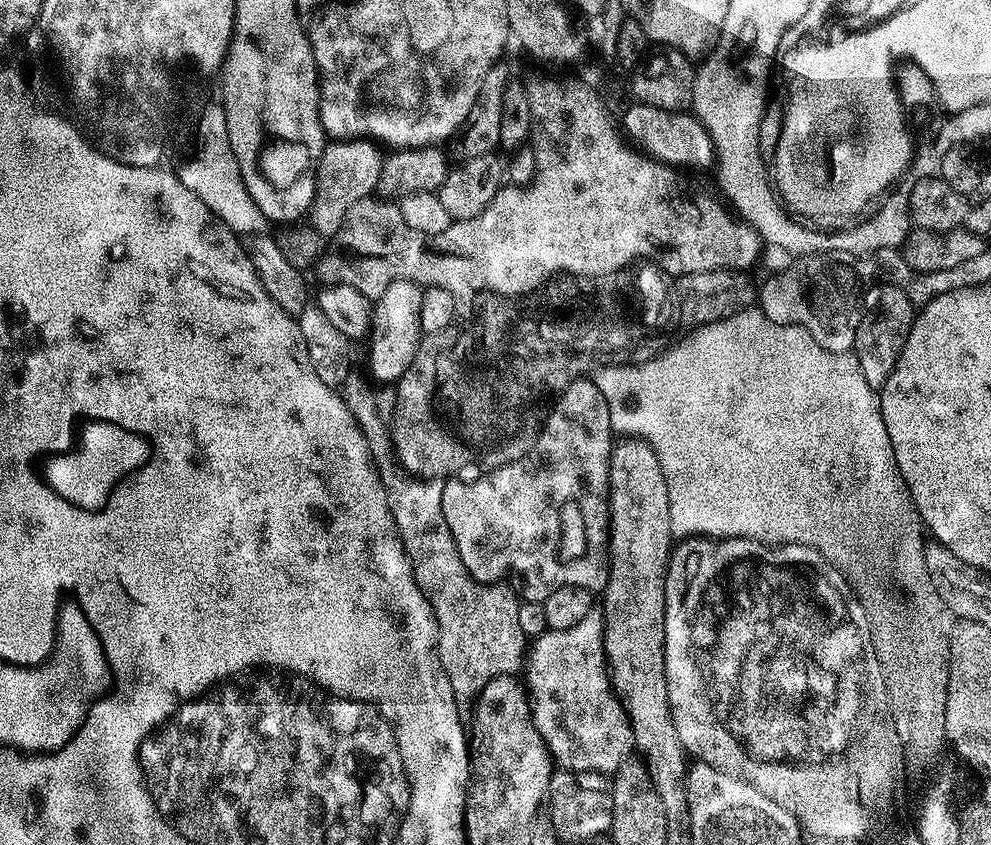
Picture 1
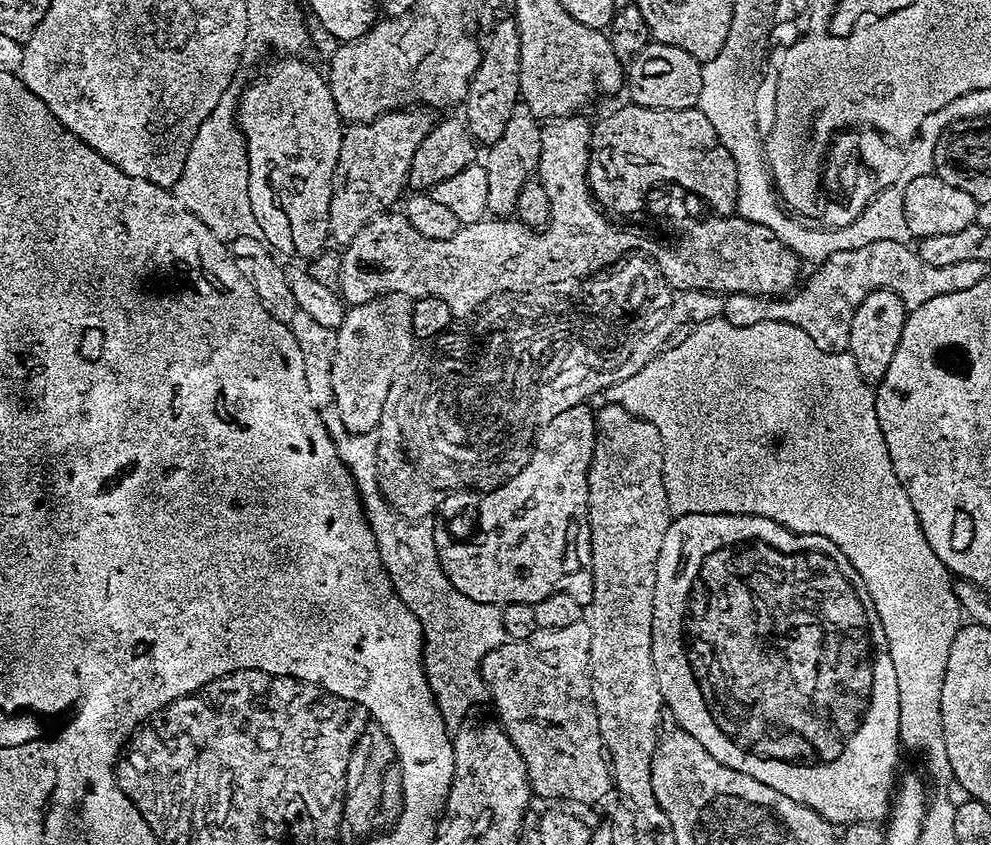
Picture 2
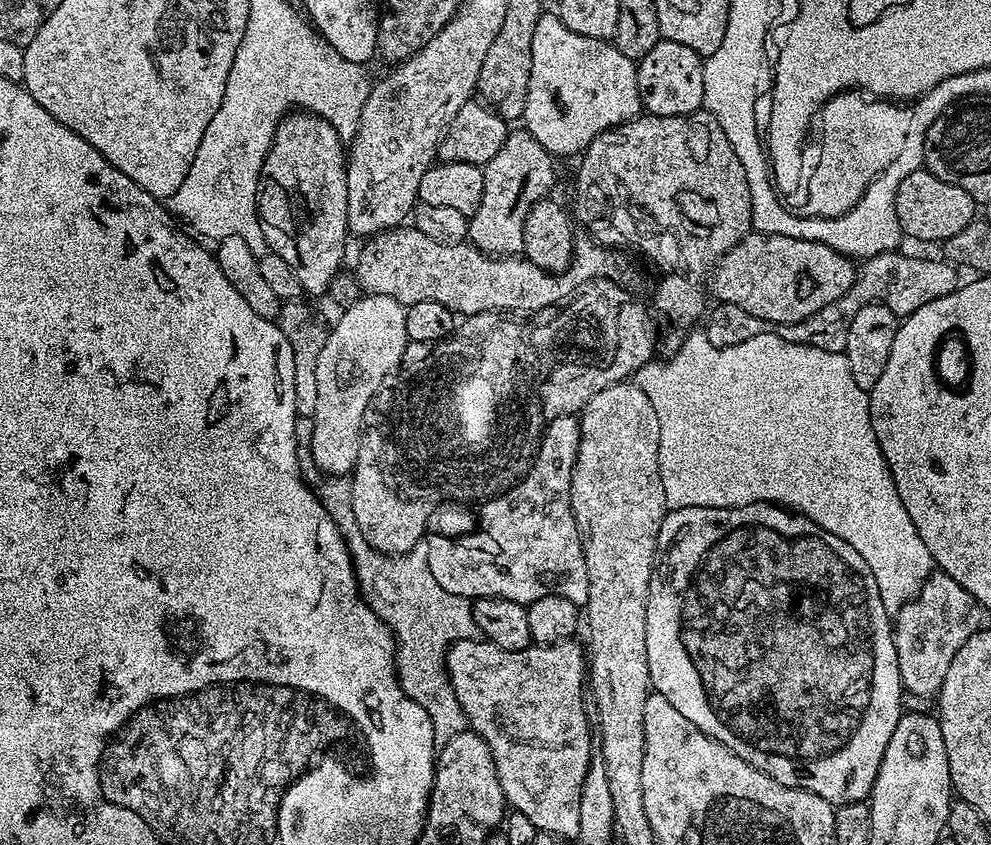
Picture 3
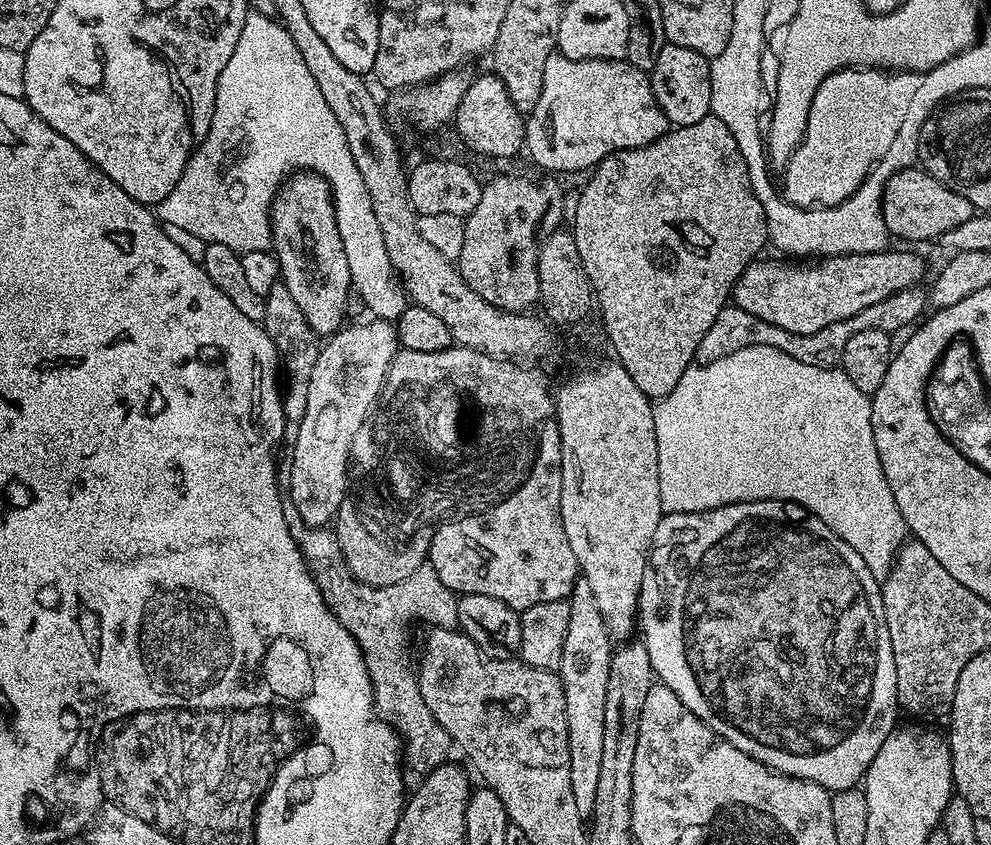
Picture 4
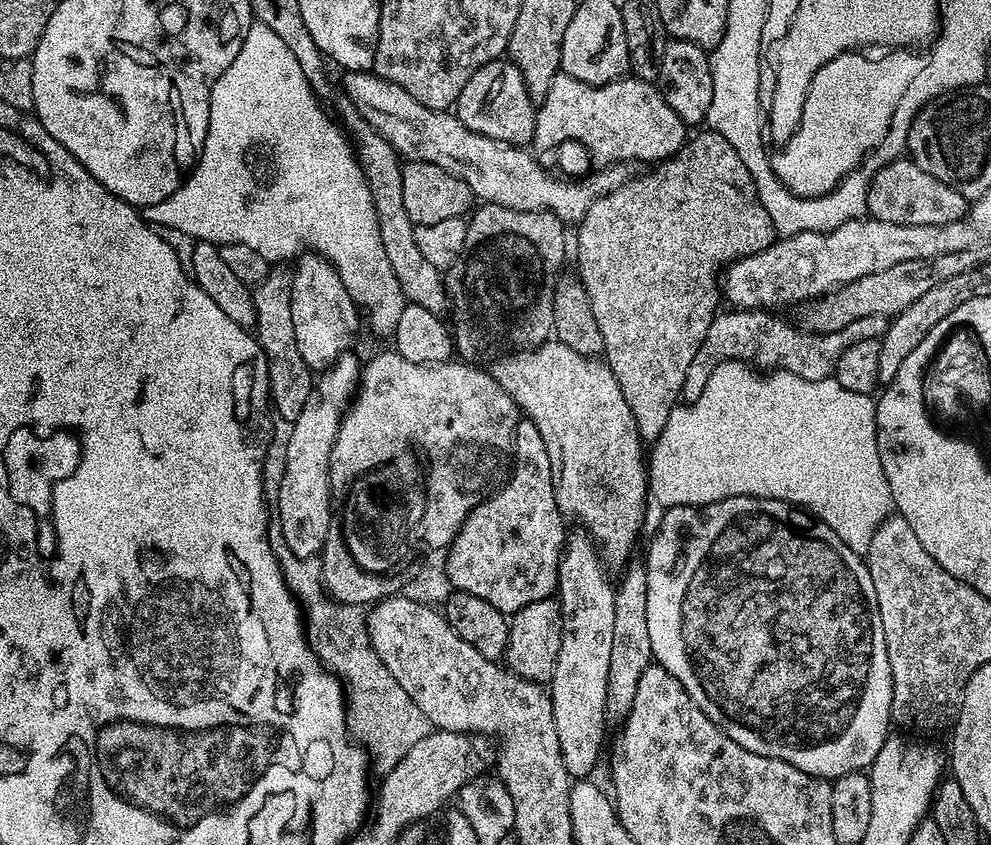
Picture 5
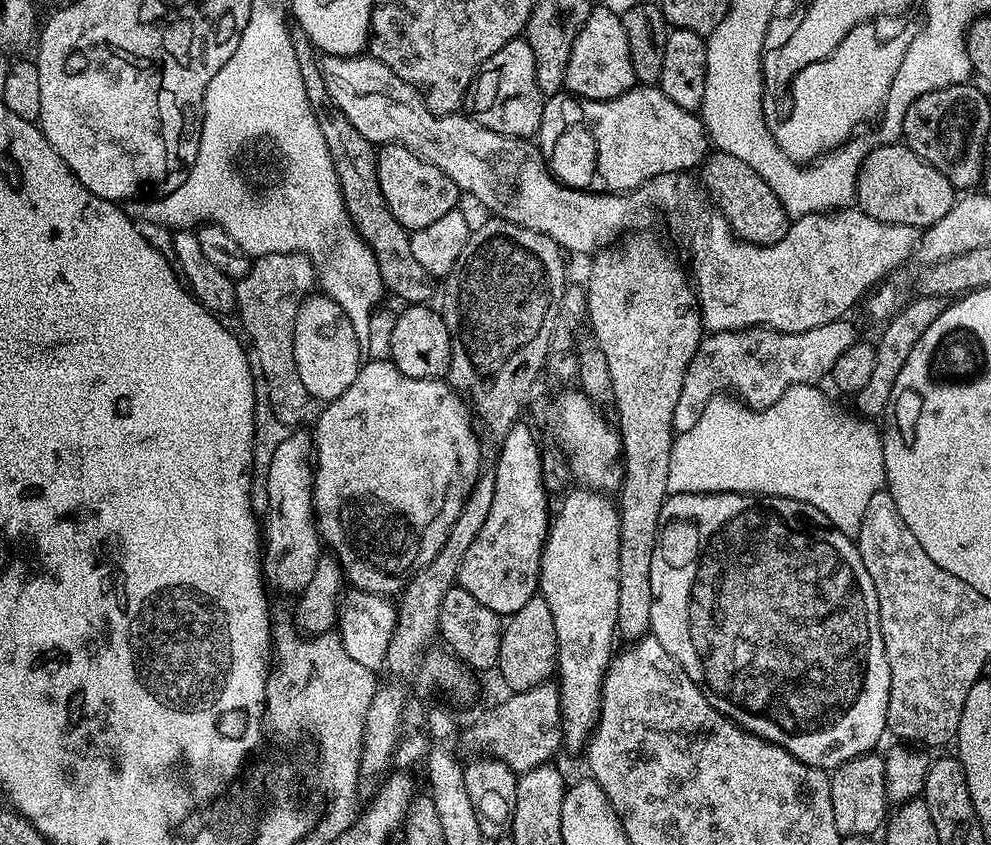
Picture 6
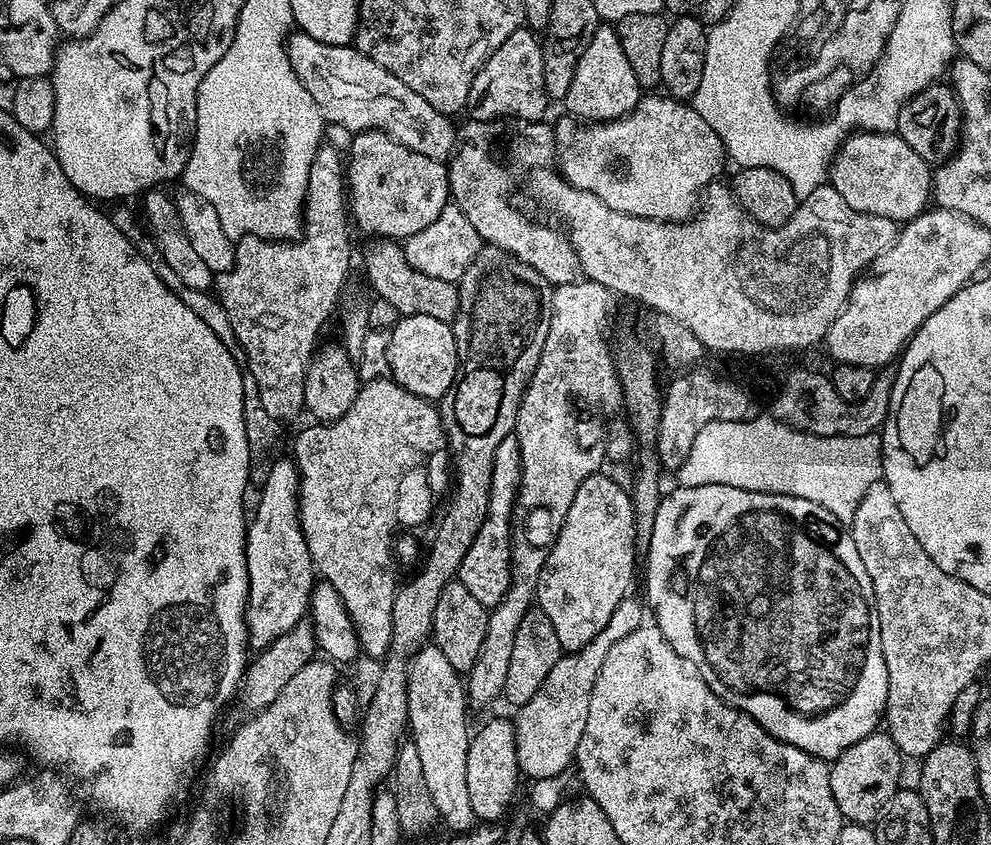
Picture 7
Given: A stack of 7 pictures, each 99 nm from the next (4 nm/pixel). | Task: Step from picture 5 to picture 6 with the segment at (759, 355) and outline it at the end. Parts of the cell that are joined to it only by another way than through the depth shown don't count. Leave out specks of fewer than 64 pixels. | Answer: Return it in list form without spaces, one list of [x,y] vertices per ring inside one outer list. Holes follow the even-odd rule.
[[[841,318],[805,332],[779,332],[773,328],[743,328],[741,332],[708,332],[701,339],[698,350],[686,370],[682,394],[678,394],[678,406],[674,406],[673,433],[679,434],[690,430],[690,426],[698,422],[702,410],[706,410],[708,401],[721,394],[733,392],[745,408],[761,412],[774,406],[774,402],[782,398],[784,391],[793,388],[795,384],[815,385],[820,382],[816,380],[822,379],[823,376],[825,379],[831,373],[834,362],[838,362],[838,358],[842,358],[842,354],[846,354],[846,350],[850,350],[850,346],[857,343],[856,328],[850,321],[851,319]]]

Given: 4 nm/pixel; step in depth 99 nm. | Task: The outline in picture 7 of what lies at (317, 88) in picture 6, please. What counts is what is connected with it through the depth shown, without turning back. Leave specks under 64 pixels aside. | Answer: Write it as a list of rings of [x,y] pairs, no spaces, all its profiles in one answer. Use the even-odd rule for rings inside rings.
[[[372,238],[367,242],[369,244],[364,252],[364,272],[368,275],[373,290],[396,311],[396,314],[400,316],[426,314],[426,318],[438,318],[449,322],[455,320],[460,290],[453,281],[430,278],[414,270],[414,266],[406,262],[403,247],[391,238]]]

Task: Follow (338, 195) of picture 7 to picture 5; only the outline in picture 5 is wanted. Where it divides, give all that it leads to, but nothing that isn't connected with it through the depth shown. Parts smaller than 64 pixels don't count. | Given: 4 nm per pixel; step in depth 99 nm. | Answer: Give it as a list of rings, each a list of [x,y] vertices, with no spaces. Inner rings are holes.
[[[272,266],[266,278],[254,288],[252,301],[256,311],[254,335],[268,359],[268,395],[275,415],[294,421],[306,406],[306,398],[314,391],[314,372],[302,360],[298,342],[294,340],[294,318],[290,318],[292,272],[284,266]]]

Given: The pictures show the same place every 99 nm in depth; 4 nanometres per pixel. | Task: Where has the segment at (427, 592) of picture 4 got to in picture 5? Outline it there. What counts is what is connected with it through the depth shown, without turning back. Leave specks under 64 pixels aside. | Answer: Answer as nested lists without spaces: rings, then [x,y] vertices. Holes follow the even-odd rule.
[[[291,552],[288,560],[284,560],[280,568],[284,571],[284,581],[288,583],[288,589],[292,591],[301,609],[306,613],[306,632],[310,637],[312,651],[329,672],[338,674],[346,689],[346,723],[351,739],[366,745],[371,767],[375,771],[377,768],[377,773],[383,774],[394,770],[394,766],[398,766],[398,762],[406,758],[407,752],[421,738],[426,738],[428,732],[433,731],[431,722],[426,718],[426,714],[422,714],[422,710],[418,710],[418,706],[414,706],[414,698],[410,698],[410,694],[406,694],[406,690],[402,690],[402,686],[394,682],[390,670],[382,666],[378,654],[368,640],[365,609],[359,604],[337,604],[326,595],[319,559],[297,560]]]

